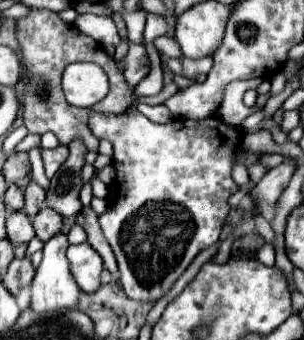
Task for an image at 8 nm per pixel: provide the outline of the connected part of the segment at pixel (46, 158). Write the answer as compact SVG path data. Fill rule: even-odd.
M57 146L53 150L43 150L43 162L45 162L47 178L53 178L53 174L61 168L61 164L67 160L67 156L69 156L67 146Z

